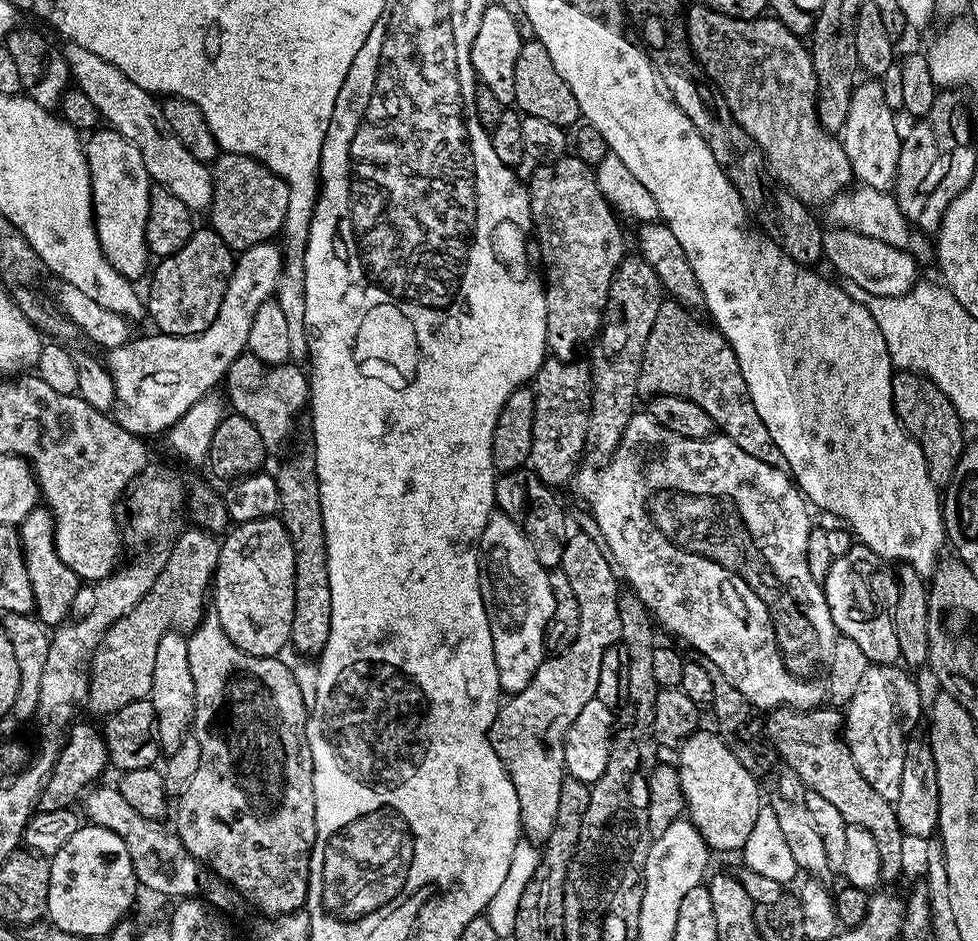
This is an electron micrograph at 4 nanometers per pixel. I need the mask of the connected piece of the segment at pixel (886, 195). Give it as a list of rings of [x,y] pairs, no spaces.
[[[863,186],[853,187],[851,190],[839,192],[826,205],[828,224],[838,228],[849,228],[855,232],[866,234],[870,238],[878,238],[878,242],[886,242],[895,248],[908,252],[916,260],[917,265],[932,264],[934,260],[934,244],[928,240],[923,231],[917,230],[904,217],[892,192],[879,192],[873,188]]]

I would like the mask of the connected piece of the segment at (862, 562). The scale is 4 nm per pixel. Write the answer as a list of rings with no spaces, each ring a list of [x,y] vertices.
[[[853,543],[846,554],[835,557],[822,582],[826,606],[830,606],[830,618],[834,622],[837,633],[846,638],[854,638],[858,646],[866,654],[869,665],[874,664],[896,664],[900,660],[898,650],[898,634],[894,634],[894,606],[898,602],[898,584],[893,569],[880,557],[874,554],[874,550],[864,547],[863,544]]]

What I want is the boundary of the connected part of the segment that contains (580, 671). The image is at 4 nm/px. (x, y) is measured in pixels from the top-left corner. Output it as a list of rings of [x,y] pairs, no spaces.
[[[573,531],[564,544],[560,563],[566,578],[570,578],[570,586],[574,586],[574,598],[578,598],[578,638],[565,652],[545,658],[538,670],[534,670],[534,678],[530,678],[526,690],[511,693],[501,703],[488,731],[488,741],[494,754],[498,754],[514,782],[523,835],[532,842],[547,840],[554,826],[558,814],[558,794],[566,775],[564,735],[578,714],[582,714],[582,706],[596,698],[602,654],[606,654],[609,646],[620,638],[618,601],[621,589],[616,588],[618,576],[601,541],[593,536]]]

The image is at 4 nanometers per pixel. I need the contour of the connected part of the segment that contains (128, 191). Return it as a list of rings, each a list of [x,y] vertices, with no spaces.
[[[104,126],[93,131],[86,140],[86,153],[90,182],[92,183],[92,211],[96,218],[96,237],[104,257],[118,270],[118,274],[127,280],[139,281],[139,276],[149,271],[150,253],[146,242],[146,218],[148,217],[148,194],[150,191],[150,177],[146,170],[146,162],[142,162],[142,154],[134,142],[122,138],[122,134],[113,128]]]

